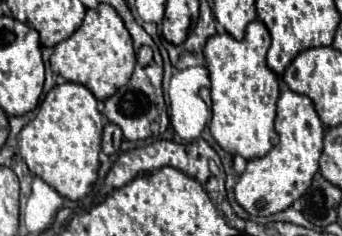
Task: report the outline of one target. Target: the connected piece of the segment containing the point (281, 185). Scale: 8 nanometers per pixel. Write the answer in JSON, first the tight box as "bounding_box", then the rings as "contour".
{"bounding_box":[234,90,324,216],"contour":[[[284,90],[280,94],[276,132],[280,142],[266,156],[248,160],[248,166],[234,188],[236,202],[252,216],[270,216],[292,206],[292,202],[304,194],[312,182],[312,176],[318,172],[324,124],[308,96],[296,94],[292,90]]]}

